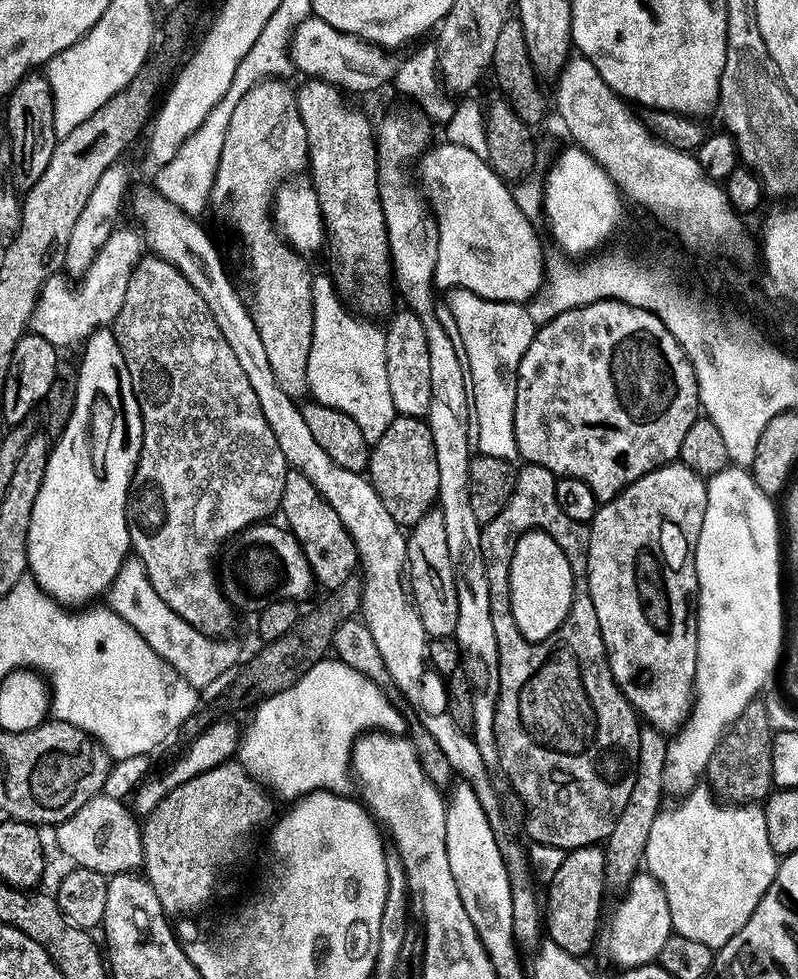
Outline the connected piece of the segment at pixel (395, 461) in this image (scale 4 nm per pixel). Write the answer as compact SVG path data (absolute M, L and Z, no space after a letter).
M397 415L396 421L382 434L382 438L375 441L372 448L372 458L370 461L370 481L377 489L385 506L403 526L414 526L422 518L426 518L428 512L437 507L440 498L440 471L438 470L438 454L436 453L436 443L432 427L428 425L427 419L418 416Z

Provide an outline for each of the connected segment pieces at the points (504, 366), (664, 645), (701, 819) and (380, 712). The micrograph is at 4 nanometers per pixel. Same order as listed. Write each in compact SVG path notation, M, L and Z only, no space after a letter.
M465 295L464 304L456 304L450 310L450 316L456 320L458 330L460 331L460 340L462 341L462 352L466 357L466 371L470 377L470 399L474 405L474 424L478 429L478 448L483 455L499 456L501 458L512 458L517 455L516 451L516 395L518 394L518 382L520 381L520 367L526 358L526 350L530 350L530 342L536 340L538 331L537 324L531 319L528 314L516 316L517 310L511 303L491 303L485 302L476 295Z
M677 462L662 468L657 468L649 476L643 476L636 484L631 484L627 490L620 493L614 500L609 500L597 511L596 517L590 524L592 529L587 537L588 541L588 580L587 595L592 597L596 607L596 617L600 622L600 630L604 638L604 646L608 649L613 676L617 681L625 682L628 678L644 676L644 686L638 690L636 708L639 715L651 727L660 729L665 734L675 734L680 731L694 703L694 689L696 687L696 671L698 670L698 634L700 633L700 618L698 615L698 601L700 599L700 583L696 569L696 547L698 538L702 534L702 522L706 522L706 506L708 505L708 486L705 477L694 470L685 468L683 463Z
M701 786L691 792L686 797L687 803L700 804L693 812L683 812L682 809L676 808L673 812L668 810L661 811L657 820L654 822L654 828L650 833L652 844L668 844L668 848L672 848L672 860L668 860L668 864L672 864L672 876L676 876L676 888L664 888L669 896L670 910L673 912L673 926L681 937L690 940L697 940L704 943L713 950L719 950L728 945L733 938L746 926L746 922L750 922L750 918L754 918L754 910L758 910L758 906L762 902L764 895L770 890L770 886L776 880L776 869L778 867L778 857L776 851L770 846L770 830L766 826L766 818L763 811L760 810L732 810L736 812L716 812L722 807L721 801L707 787Z
M325 658L312 667L302 679L282 694L268 697L265 707L272 710L266 720L255 720L249 733L243 735L238 762L265 789L278 792L294 802L320 789L336 790L344 785L352 774L352 752L356 742L365 732L381 729L386 734L402 734L407 731L408 721L404 714L385 696L383 689L365 674L354 670L337 658Z

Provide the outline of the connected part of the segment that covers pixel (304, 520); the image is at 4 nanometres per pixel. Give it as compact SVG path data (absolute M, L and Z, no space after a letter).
M297 470L289 471L286 478L282 516L285 516L287 527L292 530L301 541L312 563L315 579L325 584L331 590L337 590L346 583L351 576L357 575L360 563L359 552L355 540L327 501L306 477Z

